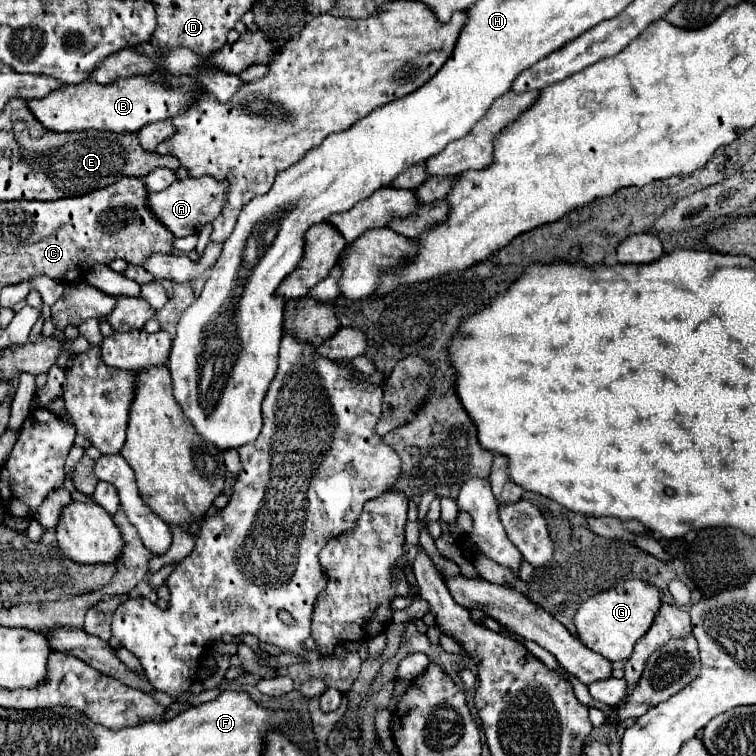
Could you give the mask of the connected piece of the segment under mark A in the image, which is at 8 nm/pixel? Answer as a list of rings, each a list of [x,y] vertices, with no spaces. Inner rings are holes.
[[[214,176],[184,178],[184,180],[176,180],[172,186],[168,186],[162,192],[150,194],[148,206],[156,214],[156,218],[160,218],[168,226],[168,230],[174,236],[182,238],[190,234],[198,234],[206,224],[210,224],[222,212],[226,204],[226,188],[230,188],[230,184],[226,184],[226,180],[214,180]]]

